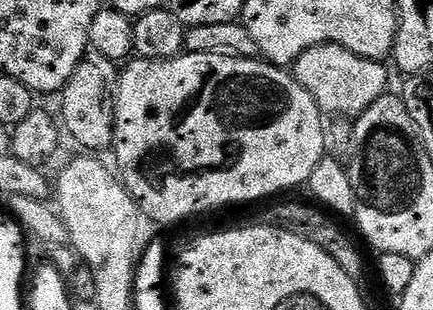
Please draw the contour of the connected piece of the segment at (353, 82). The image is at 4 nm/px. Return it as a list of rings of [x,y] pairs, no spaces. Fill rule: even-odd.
[[[316,45],[299,55],[299,59],[291,66],[291,72],[297,82],[313,96],[322,114],[356,119],[363,111],[367,111],[367,107],[371,107],[371,103],[386,96],[389,73],[385,67],[382,62],[363,59],[342,45]]]

